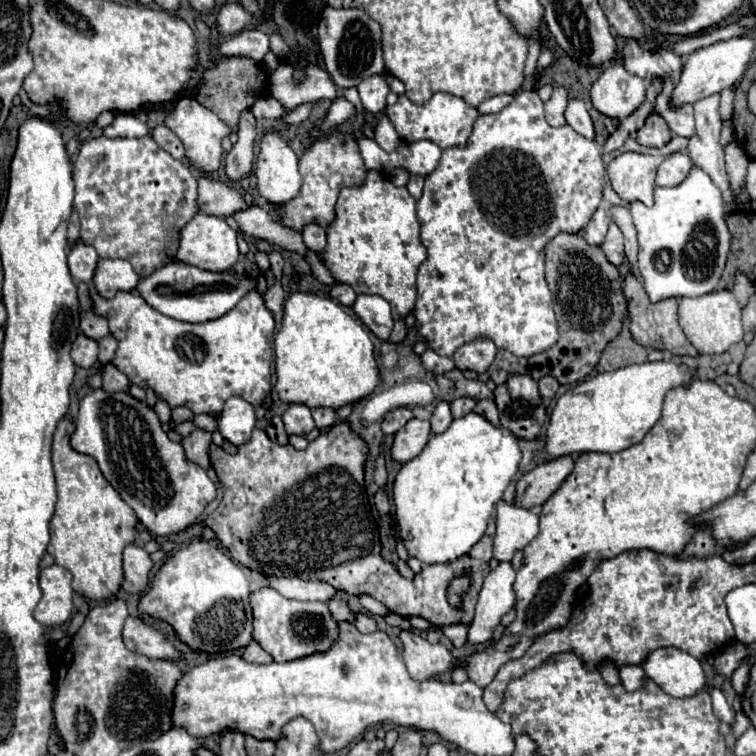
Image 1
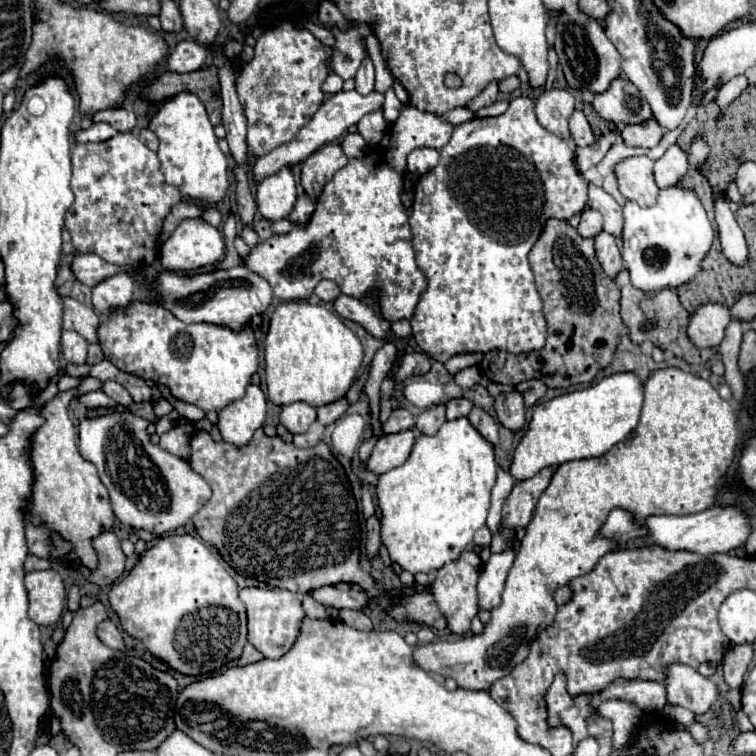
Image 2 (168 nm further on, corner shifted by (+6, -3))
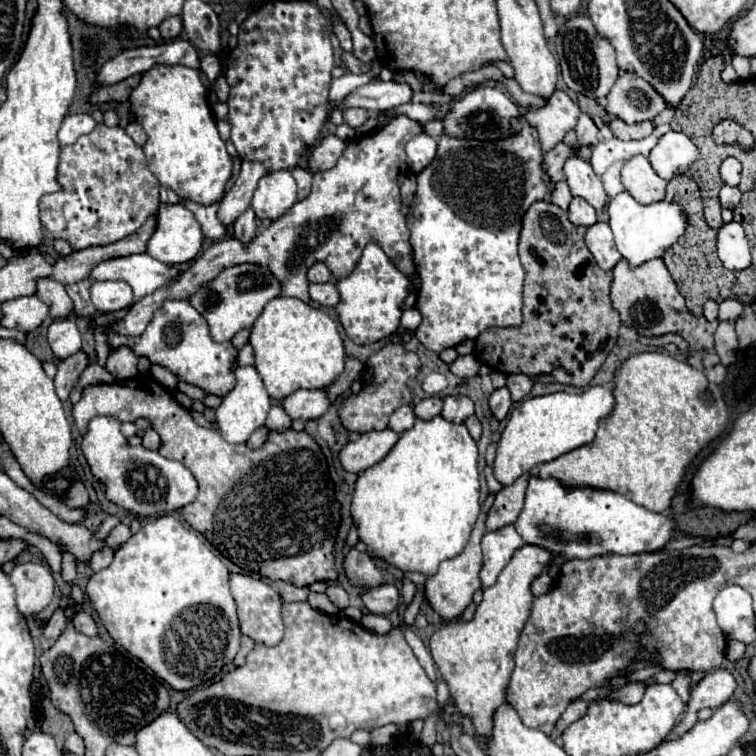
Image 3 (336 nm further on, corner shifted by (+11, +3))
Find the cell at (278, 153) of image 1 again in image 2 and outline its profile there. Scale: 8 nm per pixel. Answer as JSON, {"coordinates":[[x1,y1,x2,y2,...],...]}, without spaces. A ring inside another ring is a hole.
{"coordinates":[[282,167,278,173,258,181,256,205,264,219,278,221,290,215,296,203,296,181,290,167]]}

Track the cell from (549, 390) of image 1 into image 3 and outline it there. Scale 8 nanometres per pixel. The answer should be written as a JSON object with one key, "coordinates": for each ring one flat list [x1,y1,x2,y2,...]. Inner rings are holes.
{"coordinates":[[509,375,507,377,507,389,511,391,511,399,517,403,529,395,533,387,533,381,525,375]]}

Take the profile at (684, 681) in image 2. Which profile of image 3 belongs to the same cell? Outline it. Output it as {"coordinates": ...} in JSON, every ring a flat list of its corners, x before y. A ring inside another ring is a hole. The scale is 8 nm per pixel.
{"coordinates":[[715,669,709,671,707,677,703,677,693,689,691,699,687,703,687,709,680,725,675,725,669,737,681,737,685,729,691,729,697,723,697,711,703,707,719,707,733,695,737,687,735,677,727,669]]}

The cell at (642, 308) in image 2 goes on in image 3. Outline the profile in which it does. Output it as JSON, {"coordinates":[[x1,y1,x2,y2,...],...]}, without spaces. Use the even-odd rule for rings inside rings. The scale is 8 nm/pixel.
{"coordinates":[[659,257,635,269,631,269,625,259,621,259,613,267,611,301,613,301,613,307,619,311,623,325,635,329,637,335,655,337,655,335,665,335,665,333,679,333,683,339,689,341,691,351,707,351,713,347,713,333,719,321,709,323,705,317,695,317,687,311,685,299,677,291,677,285,671,273,667,271,663,259]]}

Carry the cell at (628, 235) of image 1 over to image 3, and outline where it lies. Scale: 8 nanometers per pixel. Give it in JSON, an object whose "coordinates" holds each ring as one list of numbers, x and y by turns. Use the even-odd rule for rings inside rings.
{"coordinates":[[569,157,563,165,563,175,571,189,571,195,585,197,595,209,607,205,607,193,603,189,603,183,587,161,583,161,581,157]]}

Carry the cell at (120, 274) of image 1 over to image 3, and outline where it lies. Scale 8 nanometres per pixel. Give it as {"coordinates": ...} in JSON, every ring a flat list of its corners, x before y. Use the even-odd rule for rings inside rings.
{"coordinates":[[95,281,91,285,91,301,101,313,129,309,133,291,125,281]]}

